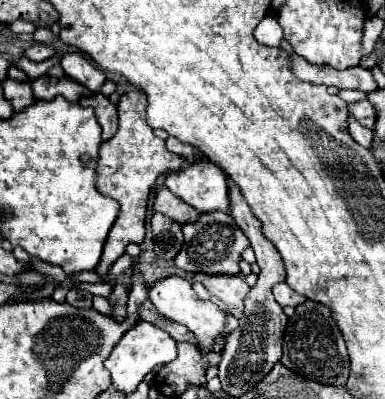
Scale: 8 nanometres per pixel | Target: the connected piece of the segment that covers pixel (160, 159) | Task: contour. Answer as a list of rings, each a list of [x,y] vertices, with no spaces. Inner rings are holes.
[[[133,89],[125,95],[121,95],[117,107],[101,93],[95,93],[89,99],[81,99],[79,105],[93,107],[95,117],[99,125],[103,127],[103,139],[109,139],[99,149],[99,161],[97,161],[97,189],[115,199],[119,203],[119,215],[107,235],[105,251],[101,255],[101,263],[95,267],[99,277],[105,277],[111,269],[111,265],[125,253],[125,247],[129,243],[141,243],[145,239],[145,209],[147,209],[147,197],[151,187],[161,175],[173,173],[183,169],[187,163],[167,151],[165,141],[153,135],[153,129],[145,121],[145,109],[147,109],[147,97],[143,91]],[[117,109],[119,109],[119,121],[117,121]],[[119,123],[119,129],[117,129]],[[113,137],[113,139],[111,139]]]

